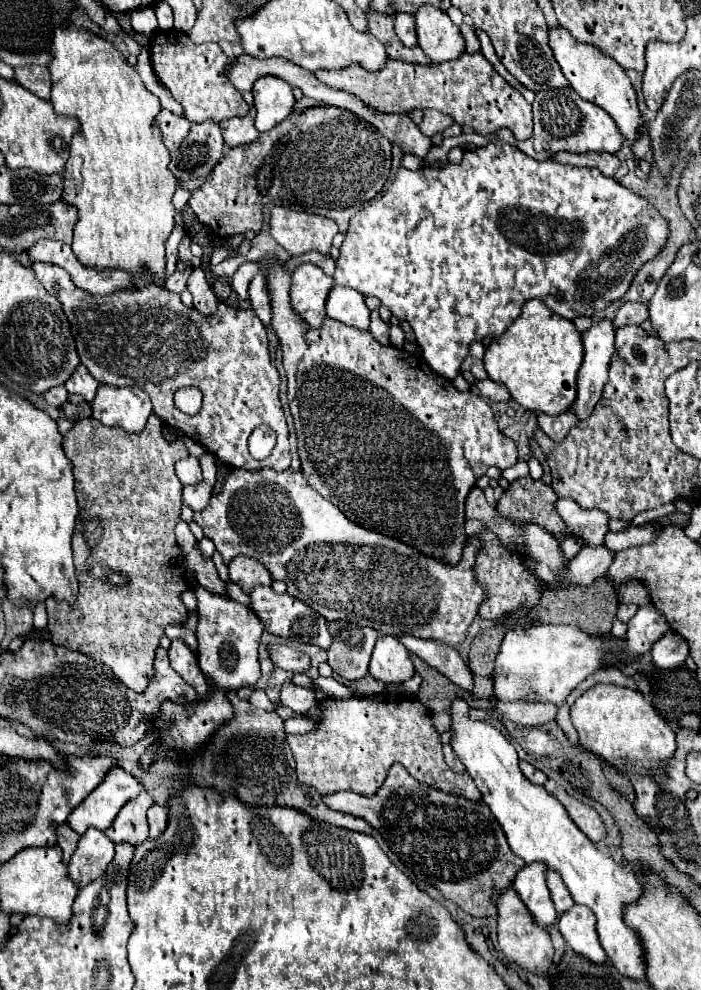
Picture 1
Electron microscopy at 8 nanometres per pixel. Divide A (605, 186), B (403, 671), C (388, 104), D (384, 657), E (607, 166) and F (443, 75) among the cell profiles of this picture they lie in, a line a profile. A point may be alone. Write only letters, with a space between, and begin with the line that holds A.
A
B D
C F
E

